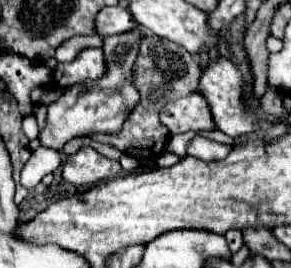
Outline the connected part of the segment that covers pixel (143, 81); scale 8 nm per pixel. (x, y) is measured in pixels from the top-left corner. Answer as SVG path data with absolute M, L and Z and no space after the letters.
M155 34L143 36L139 56L137 56L137 62L133 66L133 78L135 78L133 82L135 82L135 86L141 94L139 104L135 106L135 110L125 120L121 132L117 132L117 134L95 134L91 138L99 140L101 144L109 144L109 146L121 150L123 154L137 158L139 162L157 160L165 152L167 140L169 140L169 128L165 128L159 120L161 108L171 100L177 100L177 98L183 98L191 92L195 92L199 76L201 76L201 66L183 46L179 46L177 42L165 40L161 36L155 36Z

